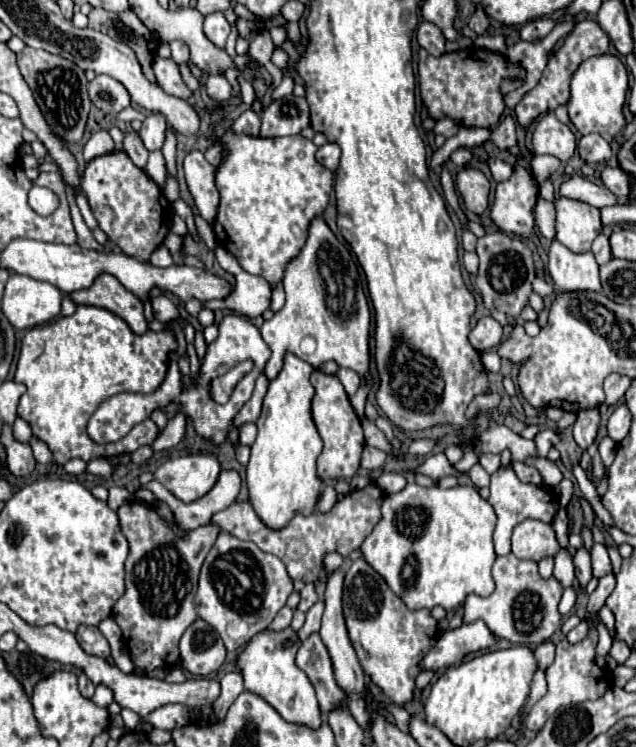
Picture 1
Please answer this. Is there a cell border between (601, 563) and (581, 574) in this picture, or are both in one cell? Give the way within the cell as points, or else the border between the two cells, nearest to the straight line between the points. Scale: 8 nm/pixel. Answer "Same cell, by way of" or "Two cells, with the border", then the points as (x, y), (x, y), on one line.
Two cells, with the border (590, 551), (593, 577)

